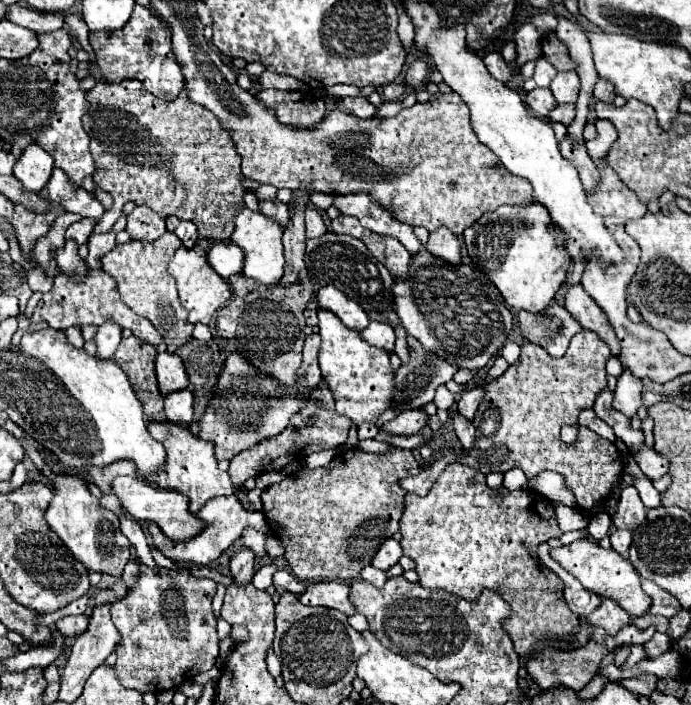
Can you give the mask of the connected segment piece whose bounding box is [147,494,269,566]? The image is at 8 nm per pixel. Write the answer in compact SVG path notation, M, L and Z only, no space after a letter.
M235 494L231 496L219 496L219 498L211 498L203 510L199 510L197 514L199 518L207 520L207 528L203 534L199 534L195 540L189 540L189 542L171 542L155 522L149 522L149 534L151 534L151 540L155 544L157 550L161 550L167 558L179 562L179 564L187 564L187 566L209 566L213 560L219 558L219 554L223 550L227 550L235 540L241 540L241 532L243 528L252 527L260 532L267 533L269 531L269 525L265 520L263 512L250 512L245 510L241 506L241 502L237 500Z

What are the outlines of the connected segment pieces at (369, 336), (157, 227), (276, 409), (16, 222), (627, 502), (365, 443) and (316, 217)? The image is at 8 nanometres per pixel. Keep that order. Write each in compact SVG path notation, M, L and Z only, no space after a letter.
M371 322L363 332L361 336L373 344L373 346L379 346L387 352L393 352L395 348L395 332L389 324L383 324L383 322Z
M137 206L127 216L127 228L125 228L133 240L141 242L155 242L165 232L165 220L157 216L151 208Z
M317 334L307 336L303 346L303 364L299 368L299 386L297 396L287 394L285 386L277 380L273 380L267 372L255 368L249 360L245 360L239 354L229 354L223 366L223 374L219 374L219 380L215 388L211 390L211 400L205 408L205 414L201 416L199 424L199 438L211 440L215 444L215 450L221 450L225 458L233 458L243 450L253 448L265 438L277 436L281 430L289 426L291 414L299 412L303 406L303 396L309 394L315 386L321 384L321 370L317 366L317 354L319 354L321 338Z
M15 204L15 214L11 218L11 224L15 228L15 234L17 234L17 240L21 246L21 254L27 262L33 262L31 250L33 250L35 242L49 232L49 228L57 220L57 216L61 216L63 212L65 210L59 204L53 204L51 210L43 212L43 214L37 214L21 204Z
M627 486L621 490L619 504L617 504L617 510L611 516L611 520L619 530L621 528L637 530L645 522L645 512L647 512L647 508L643 506L639 492L633 486Z
M359 440L357 446L365 452L375 452L375 454L383 454L383 452L391 450L391 446L387 442L381 442L381 440Z
M307 208L305 212L305 224L307 224L307 238L319 238L327 232L323 216L315 208Z

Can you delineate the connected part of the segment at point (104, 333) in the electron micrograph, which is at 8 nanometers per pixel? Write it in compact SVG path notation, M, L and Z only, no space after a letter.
M105 322L103 326L99 326L95 342L97 342L97 356L99 358L105 358L105 360L113 358L117 346L121 342L121 328L115 326L113 322Z

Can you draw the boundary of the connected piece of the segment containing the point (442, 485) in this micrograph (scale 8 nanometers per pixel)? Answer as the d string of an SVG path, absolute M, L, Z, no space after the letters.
M449 464L441 476L435 480L431 492L427 496L407 494L405 512L399 522L399 532L403 534L401 546L405 556L415 560L419 584L431 590L445 590L467 602L479 598L479 594L487 588L497 594L511 606L511 616L503 622L503 630L513 640L515 652L519 656L533 656L539 650L551 648L551 640L571 640L575 630L579 628L579 616L569 610L563 600L563 582L561 578L543 568L539 564L537 548L549 538L561 538L561 530L555 520L555 508L551 500L541 496L535 490L507 490L503 486L489 488L485 484L485 476L475 468L465 464Z

